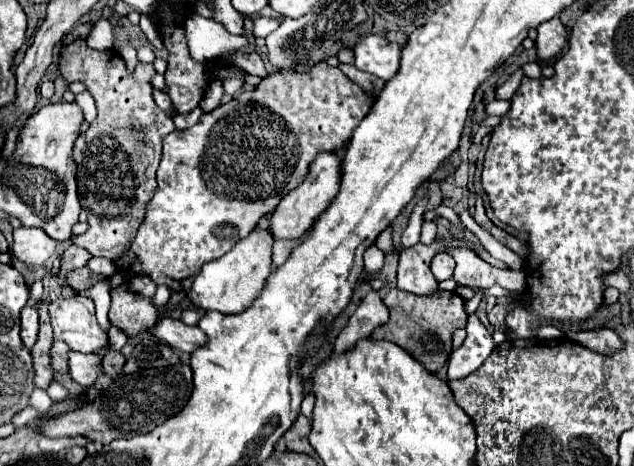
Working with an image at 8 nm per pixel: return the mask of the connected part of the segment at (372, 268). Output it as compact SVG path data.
M372 245L372 247L366 249L366 253L364 253L364 269L368 273L380 271L382 269L382 261L384 261L384 253L376 245Z

